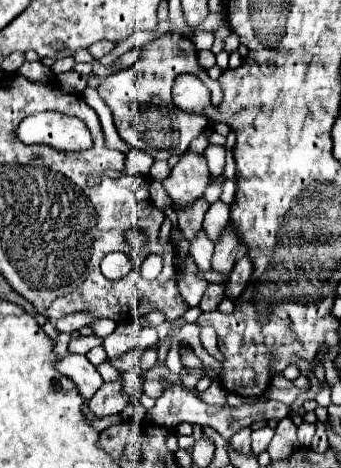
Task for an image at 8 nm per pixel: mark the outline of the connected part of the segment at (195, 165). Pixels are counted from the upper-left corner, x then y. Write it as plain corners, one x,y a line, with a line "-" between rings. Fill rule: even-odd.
187,150
171,170
171,176
163,180
163,186
177,206
187,206
197,200
197,196
201,196
209,186
205,156

